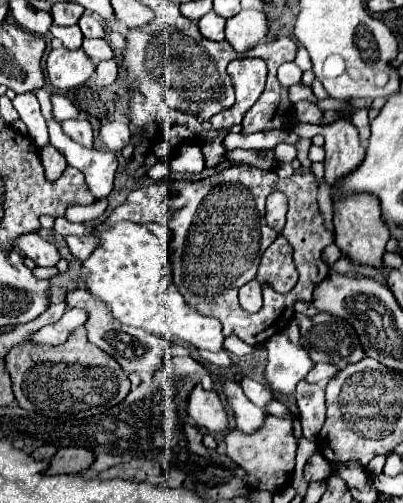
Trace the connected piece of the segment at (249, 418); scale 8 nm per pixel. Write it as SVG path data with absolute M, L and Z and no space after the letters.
M224 380L224 394L230 406L236 410L236 428L244 434L254 434L266 418L266 412L254 406L242 392L240 384L234 380Z

